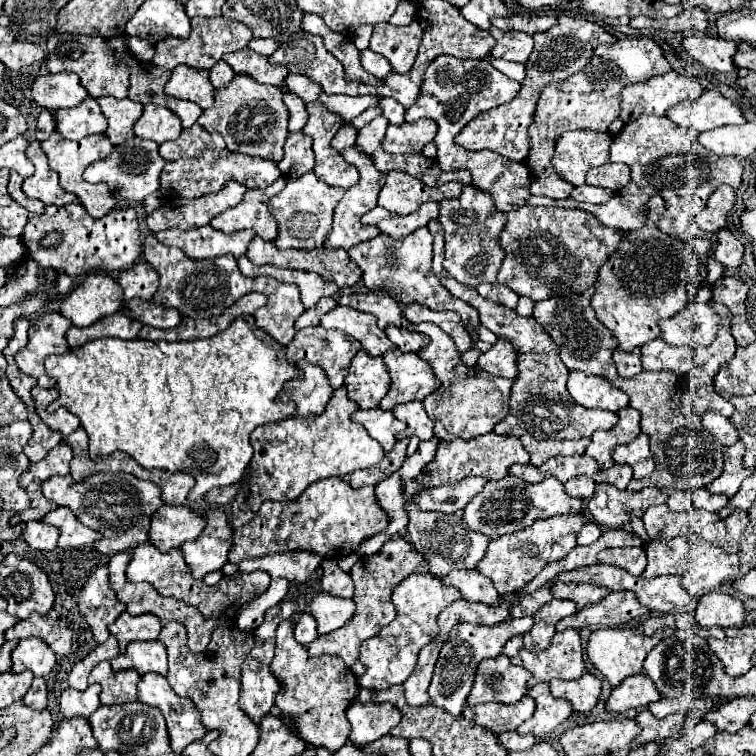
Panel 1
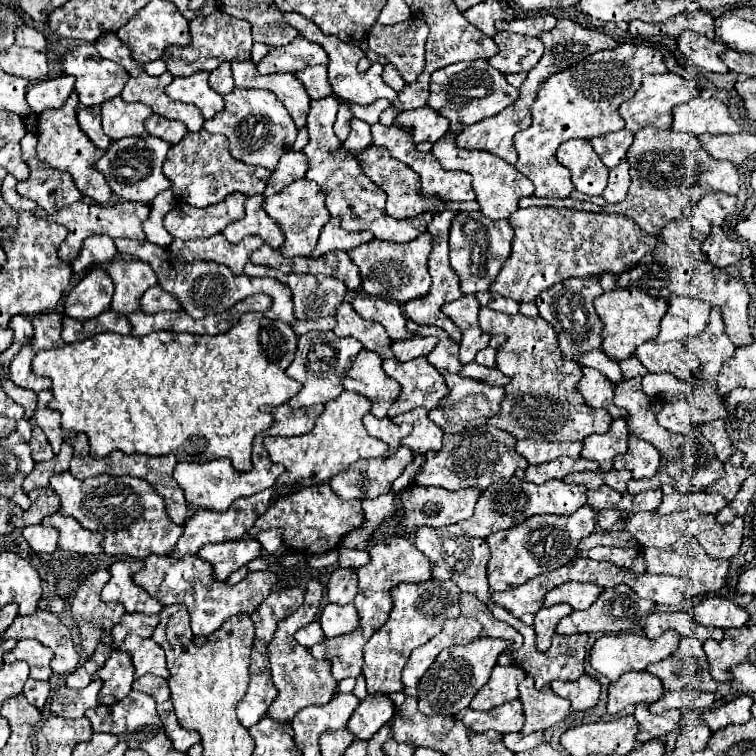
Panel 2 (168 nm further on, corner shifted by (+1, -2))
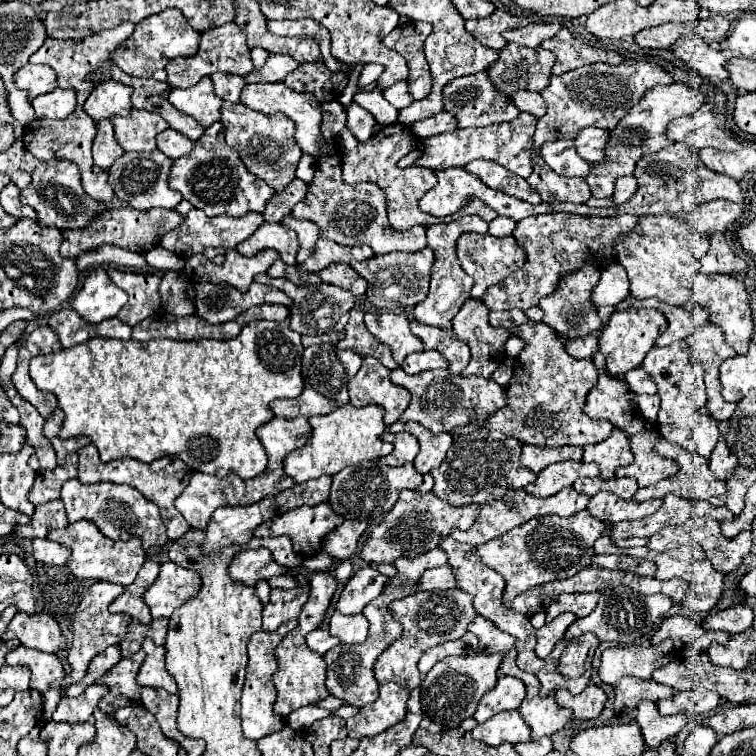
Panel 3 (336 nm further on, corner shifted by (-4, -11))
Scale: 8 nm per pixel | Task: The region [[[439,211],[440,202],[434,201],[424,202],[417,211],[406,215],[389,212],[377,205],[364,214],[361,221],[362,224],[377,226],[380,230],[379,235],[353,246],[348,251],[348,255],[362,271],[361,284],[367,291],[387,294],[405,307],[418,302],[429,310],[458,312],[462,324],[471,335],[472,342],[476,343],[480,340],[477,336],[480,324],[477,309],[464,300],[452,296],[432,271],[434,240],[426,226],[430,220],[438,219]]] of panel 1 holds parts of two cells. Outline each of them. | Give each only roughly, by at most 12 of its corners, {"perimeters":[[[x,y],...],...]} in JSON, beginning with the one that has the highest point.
{"perimeters":[[[424,202],[412,214],[375,206],[362,224],[390,238],[404,238],[438,219],[440,202]],[[426,226],[379,233],[348,251],[367,291],[405,307],[458,312],[479,339],[478,312],[432,271]]]}

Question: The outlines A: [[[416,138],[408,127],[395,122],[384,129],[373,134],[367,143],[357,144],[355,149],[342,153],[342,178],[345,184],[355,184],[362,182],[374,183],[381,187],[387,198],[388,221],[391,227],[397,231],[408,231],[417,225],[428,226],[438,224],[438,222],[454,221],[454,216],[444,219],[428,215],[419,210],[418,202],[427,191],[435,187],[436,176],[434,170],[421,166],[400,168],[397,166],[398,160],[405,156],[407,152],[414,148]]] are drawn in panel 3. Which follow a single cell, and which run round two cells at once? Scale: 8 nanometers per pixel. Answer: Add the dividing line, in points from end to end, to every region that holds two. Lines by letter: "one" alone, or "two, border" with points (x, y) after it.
A: one

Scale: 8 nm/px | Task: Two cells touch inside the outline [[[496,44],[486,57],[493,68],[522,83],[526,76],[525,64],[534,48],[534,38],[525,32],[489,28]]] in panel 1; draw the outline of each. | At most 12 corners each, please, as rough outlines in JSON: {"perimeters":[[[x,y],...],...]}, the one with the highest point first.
{"perimeters":[[[490,26],[490,56],[526,64],[532,35]],[[488,55],[486,59],[493,68],[512,80],[522,83],[526,67]]]}

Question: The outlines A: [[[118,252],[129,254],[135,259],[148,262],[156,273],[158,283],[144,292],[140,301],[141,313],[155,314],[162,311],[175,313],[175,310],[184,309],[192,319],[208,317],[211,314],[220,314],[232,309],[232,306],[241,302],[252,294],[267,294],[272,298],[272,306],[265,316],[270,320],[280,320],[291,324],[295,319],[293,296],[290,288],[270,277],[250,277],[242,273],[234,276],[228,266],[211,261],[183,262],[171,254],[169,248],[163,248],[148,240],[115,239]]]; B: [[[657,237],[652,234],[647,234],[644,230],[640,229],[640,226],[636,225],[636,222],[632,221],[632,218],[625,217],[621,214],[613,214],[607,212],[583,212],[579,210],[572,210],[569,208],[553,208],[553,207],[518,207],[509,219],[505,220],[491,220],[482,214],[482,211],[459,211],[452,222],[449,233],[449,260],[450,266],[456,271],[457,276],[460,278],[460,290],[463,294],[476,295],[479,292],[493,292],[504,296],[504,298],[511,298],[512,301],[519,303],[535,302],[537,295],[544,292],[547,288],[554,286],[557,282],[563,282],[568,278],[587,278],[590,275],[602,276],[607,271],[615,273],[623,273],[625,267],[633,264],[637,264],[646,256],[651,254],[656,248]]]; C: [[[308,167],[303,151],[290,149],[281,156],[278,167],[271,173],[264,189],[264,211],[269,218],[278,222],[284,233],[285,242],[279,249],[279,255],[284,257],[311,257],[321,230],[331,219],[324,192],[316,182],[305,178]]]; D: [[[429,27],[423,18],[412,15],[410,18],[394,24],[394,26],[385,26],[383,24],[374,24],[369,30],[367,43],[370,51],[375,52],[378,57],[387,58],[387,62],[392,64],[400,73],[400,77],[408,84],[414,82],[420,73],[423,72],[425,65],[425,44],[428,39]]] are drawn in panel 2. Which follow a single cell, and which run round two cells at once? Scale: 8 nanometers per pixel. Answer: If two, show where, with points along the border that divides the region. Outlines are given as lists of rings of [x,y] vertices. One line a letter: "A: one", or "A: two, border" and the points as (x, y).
A: two, border (158, 283), (176, 298), (181, 308)
B: two, border (509, 219), (509, 225), (513, 230), (511, 250), (492, 280), (489, 290)
C: two, border (304, 178), (295, 179), (265, 199)
D: one

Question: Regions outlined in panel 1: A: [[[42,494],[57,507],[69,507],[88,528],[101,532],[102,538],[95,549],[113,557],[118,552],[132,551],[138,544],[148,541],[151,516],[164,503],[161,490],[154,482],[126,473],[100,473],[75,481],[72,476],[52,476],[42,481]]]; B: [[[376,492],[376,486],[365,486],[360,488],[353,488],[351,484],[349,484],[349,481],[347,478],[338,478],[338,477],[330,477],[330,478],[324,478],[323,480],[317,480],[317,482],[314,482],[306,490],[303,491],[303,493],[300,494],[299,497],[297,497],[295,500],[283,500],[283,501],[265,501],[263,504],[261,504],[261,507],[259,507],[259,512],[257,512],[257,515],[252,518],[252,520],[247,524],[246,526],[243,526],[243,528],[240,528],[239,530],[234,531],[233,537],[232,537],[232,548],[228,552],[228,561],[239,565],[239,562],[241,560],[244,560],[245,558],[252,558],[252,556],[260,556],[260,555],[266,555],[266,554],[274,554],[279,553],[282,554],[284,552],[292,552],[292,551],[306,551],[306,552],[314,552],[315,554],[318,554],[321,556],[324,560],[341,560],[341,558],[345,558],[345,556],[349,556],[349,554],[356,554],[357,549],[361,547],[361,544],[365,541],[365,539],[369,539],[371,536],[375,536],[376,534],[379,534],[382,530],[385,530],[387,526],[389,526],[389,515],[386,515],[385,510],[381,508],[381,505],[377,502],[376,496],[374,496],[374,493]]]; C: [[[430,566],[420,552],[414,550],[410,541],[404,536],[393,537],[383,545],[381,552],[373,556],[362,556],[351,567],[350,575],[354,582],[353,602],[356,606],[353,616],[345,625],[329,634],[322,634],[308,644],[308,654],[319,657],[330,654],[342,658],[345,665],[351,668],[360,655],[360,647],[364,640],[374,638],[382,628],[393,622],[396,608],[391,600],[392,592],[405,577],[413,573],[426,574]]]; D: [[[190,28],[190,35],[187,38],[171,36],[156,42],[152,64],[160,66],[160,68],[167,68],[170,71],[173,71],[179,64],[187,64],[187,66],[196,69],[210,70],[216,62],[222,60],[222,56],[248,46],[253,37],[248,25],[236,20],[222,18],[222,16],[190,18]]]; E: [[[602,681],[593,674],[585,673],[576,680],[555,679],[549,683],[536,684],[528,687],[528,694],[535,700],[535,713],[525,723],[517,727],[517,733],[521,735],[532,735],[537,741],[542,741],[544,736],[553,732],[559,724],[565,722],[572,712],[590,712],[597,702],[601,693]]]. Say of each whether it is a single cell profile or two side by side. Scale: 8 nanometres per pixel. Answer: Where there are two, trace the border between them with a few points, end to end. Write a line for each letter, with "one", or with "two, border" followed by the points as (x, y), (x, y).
A: one
B: one
C: one
D: one
E: two, border (549, 683), (550, 693), (556, 697), (563, 697), (570, 704), (573, 711)

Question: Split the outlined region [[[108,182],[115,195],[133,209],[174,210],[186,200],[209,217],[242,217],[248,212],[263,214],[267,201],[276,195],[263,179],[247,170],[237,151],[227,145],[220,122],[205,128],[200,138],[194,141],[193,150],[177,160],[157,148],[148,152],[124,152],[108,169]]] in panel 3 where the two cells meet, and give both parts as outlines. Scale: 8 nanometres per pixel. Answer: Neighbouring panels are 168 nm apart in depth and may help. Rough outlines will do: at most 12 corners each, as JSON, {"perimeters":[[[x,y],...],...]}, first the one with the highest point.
{"perimeters":[[[220,122],[173,161],[168,184],[209,217],[263,214],[276,195]],[[157,148],[124,152],[108,169],[115,195],[133,209],[174,210],[174,159]]]}

